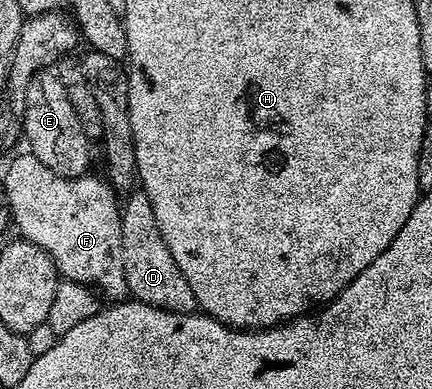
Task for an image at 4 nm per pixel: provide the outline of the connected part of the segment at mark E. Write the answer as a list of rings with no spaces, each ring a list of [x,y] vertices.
[[[51,69],[40,70],[32,76],[24,93],[24,138],[28,141],[27,149],[50,172],[58,172],[58,176],[81,178],[89,173],[92,162],[90,140],[74,113],[70,104],[70,96],[66,96],[66,88],[62,88],[58,76]]]

